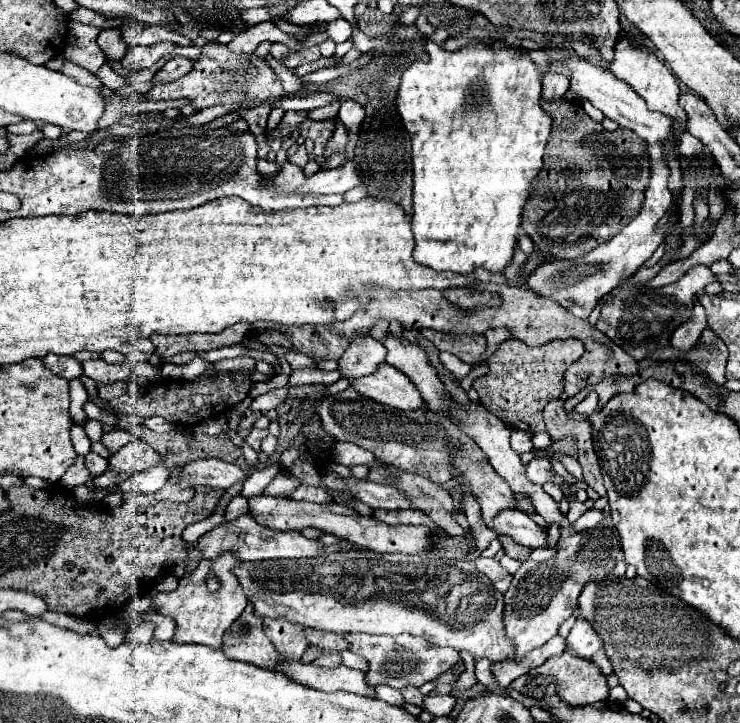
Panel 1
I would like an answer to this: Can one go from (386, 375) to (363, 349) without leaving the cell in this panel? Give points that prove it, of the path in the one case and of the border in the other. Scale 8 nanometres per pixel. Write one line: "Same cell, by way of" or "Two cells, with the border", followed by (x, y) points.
Two cells, with the border (350, 380), (353, 378), (358, 378), (364, 375), (375, 373), (378, 370), (378, 367), (381, 367), (382, 363), (385, 362)

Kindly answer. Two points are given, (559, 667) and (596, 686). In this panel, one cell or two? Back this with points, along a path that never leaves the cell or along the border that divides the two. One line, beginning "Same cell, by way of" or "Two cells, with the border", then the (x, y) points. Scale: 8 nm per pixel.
Same cell, by way of (575, 685)

